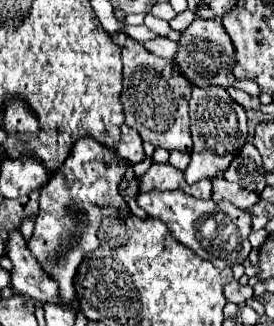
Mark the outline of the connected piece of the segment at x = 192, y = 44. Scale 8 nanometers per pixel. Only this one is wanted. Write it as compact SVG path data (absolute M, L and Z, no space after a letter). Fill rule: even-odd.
M195 19L181 35L179 39L179 53L175 57L177 65L181 67L183 75L197 87L207 87L207 85L221 85L229 87L235 83L235 75L231 73L231 67L235 65L235 49L233 43L223 31L223 25L219 21L207 21L207 19ZM223 57L229 57L229 65L223 65Z

